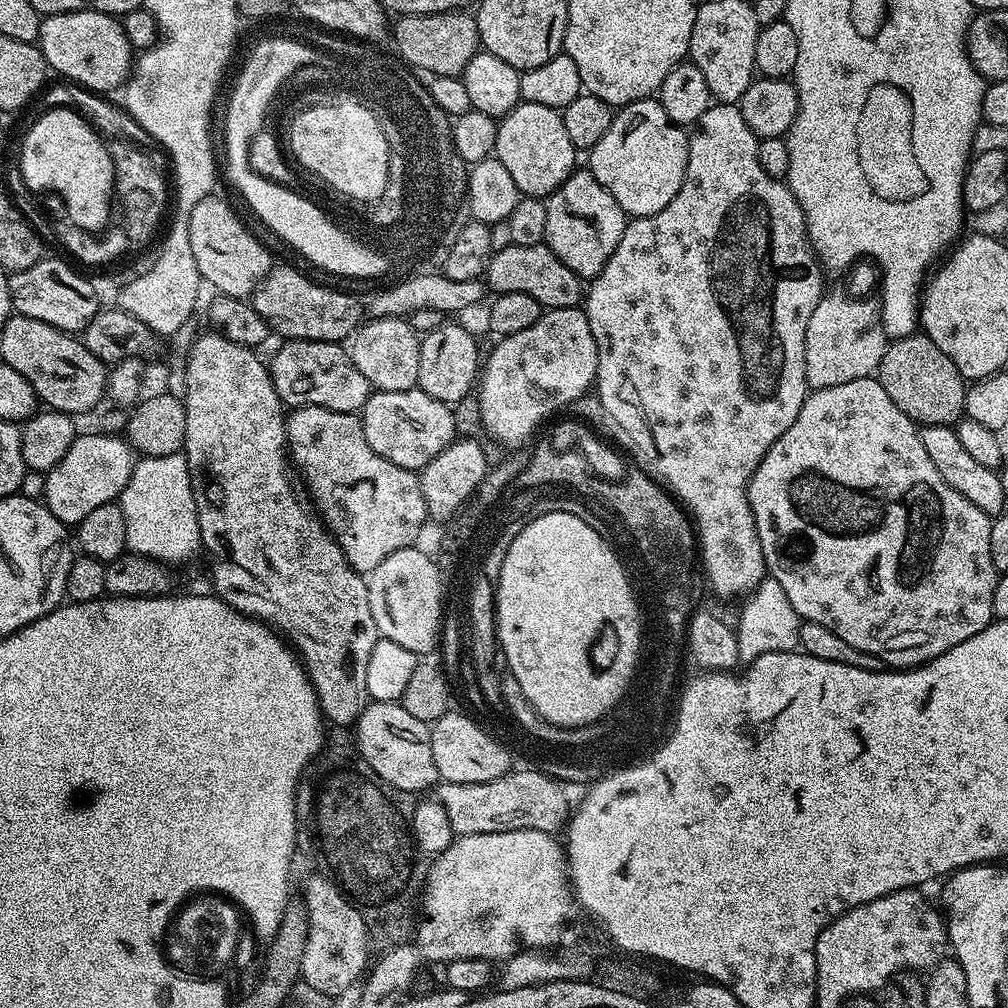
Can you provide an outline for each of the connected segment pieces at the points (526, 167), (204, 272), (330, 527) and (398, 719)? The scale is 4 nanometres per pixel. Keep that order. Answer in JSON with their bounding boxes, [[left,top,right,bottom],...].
[[494,102,578,198],[187,194,274,299],[286,406,423,574],[354,700,440,792]]

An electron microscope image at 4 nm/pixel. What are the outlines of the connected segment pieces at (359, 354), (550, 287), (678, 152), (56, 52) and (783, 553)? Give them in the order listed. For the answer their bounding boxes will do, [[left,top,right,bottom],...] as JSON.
[[350,316,421,392],[486,243,586,309],[587,99,689,217],[38,12,134,94],[748,375,998,669]]

